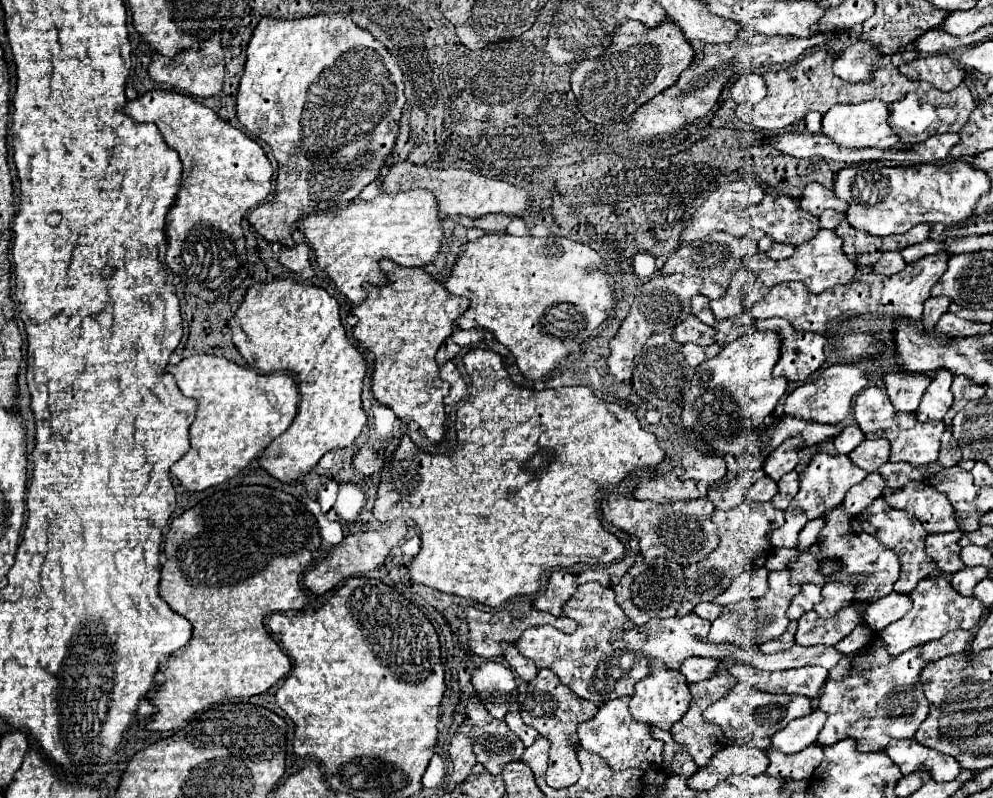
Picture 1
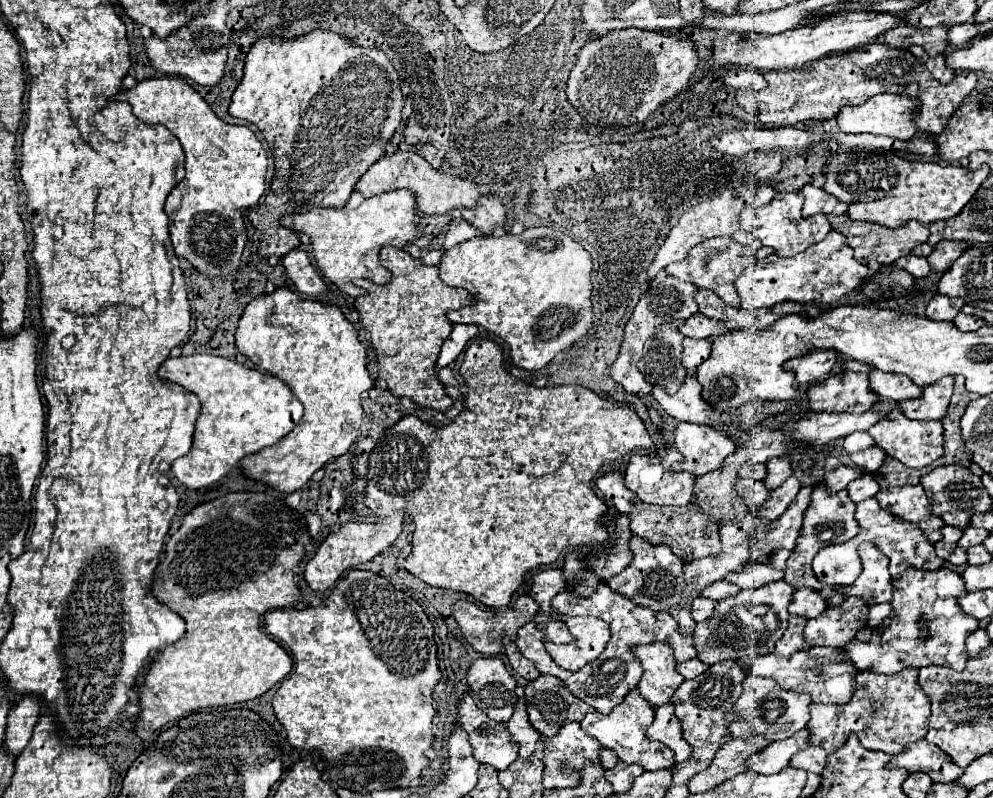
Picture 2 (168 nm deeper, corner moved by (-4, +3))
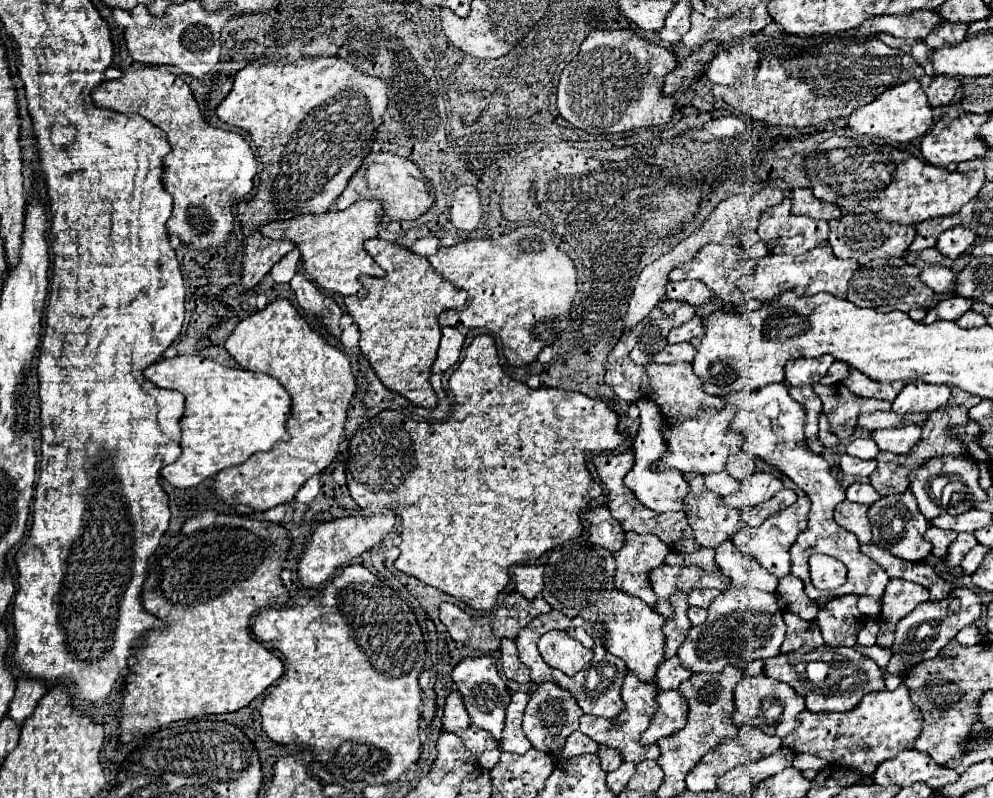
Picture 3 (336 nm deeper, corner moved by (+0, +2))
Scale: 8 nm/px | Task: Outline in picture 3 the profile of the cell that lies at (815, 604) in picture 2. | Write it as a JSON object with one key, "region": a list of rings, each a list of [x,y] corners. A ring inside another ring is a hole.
{"region":[[[788,575],[788,577],[780,579],[776,595],[778,595],[778,603],[780,603],[782,611],[796,613],[798,617],[802,617],[806,621],[816,619],[820,605],[804,593],[804,585],[798,577]]]}

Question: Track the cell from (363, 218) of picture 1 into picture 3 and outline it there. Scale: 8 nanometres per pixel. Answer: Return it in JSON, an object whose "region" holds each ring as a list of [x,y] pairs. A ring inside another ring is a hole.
{"region":[[[364,199],[350,205],[344,211],[326,211],[320,215],[296,215],[288,221],[272,221],[260,227],[262,235],[270,239],[292,239],[302,251],[304,269],[318,287],[328,293],[340,295],[358,295],[362,289],[358,277],[382,277],[384,271],[376,261],[366,253],[364,241],[378,237],[378,225],[382,219],[382,203],[374,199]]]}

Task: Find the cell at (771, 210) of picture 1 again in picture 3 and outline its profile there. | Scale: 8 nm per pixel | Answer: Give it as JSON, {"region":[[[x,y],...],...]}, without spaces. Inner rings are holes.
{"region":[[[786,197],[780,205],[762,211],[758,235],[772,255],[802,255],[828,237],[826,221],[796,217],[790,205],[792,199]]]}

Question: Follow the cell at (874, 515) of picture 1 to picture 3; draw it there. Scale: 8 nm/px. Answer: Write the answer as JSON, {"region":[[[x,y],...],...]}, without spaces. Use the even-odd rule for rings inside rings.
{"region":[[[842,501],[842,503],[836,505],[834,519],[844,529],[852,531],[858,537],[860,543],[870,543],[870,539],[872,539],[872,527],[870,527],[870,521],[868,521],[868,509],[870,509],[868,505]]]}

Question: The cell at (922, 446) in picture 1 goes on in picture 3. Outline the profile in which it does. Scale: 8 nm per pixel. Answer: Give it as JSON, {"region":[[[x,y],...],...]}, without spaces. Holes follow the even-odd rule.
{"region":[[[900,427],[874,431],[870,437],[876,441],[880,451],[890,451],[896,455],[908,455],[920,441],[922,427]]]}

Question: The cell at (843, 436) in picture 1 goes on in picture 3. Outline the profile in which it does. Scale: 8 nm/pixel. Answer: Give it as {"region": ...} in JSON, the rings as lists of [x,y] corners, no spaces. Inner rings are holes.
{"region":[[[868,435],[852,439],[846,447],[846,453],[852,455],[852,457],[858,457],[858,459],[872,459],[872,457],[878,455],[878,451],[880,451],[878,445]]]}

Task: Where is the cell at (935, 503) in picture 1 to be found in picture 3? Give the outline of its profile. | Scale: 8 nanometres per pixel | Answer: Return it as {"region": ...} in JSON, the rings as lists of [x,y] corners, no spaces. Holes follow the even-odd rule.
{"region":[[[906,489],[904,493],[898,493],[898,495],[888,495],[888,497],[878,499],[874,505],[870,505],[868,515],[870,515],[870,523],[872,523],[872,543],[874,545],[888,549],[894,557],[900,557],[906,561],[920,561],[930,555],[932,543],[924,539],[924,533],[930,523],[918,511],[916,499],[910,489]]]}

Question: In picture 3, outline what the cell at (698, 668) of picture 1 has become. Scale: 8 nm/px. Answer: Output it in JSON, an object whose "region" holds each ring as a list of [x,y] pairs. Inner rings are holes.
{"region":[[[674,655],[672,659],[666,659],[666,663],[662,663],[662,667],[658,669],[658,677],[656,677],[656,685],[658,689],[666,691],[666,689],[678,689],[678,685],[686,679],[690,679],[692,671],[688,667],[682,667],[680,659]]]}

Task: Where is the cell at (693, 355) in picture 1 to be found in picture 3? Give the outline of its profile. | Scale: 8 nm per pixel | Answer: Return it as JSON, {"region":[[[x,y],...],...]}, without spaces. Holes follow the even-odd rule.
{"region":[[[690,343],[668,345],[662,353],[654,355],[654,363],[692,363],[696,357],[696,349]]]}

